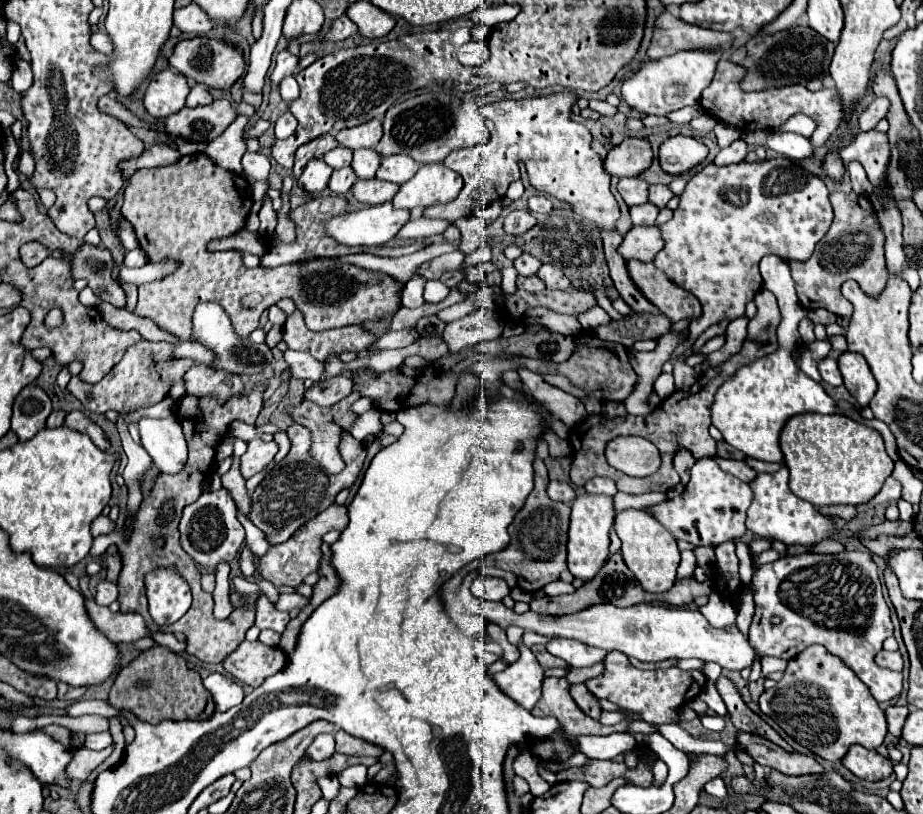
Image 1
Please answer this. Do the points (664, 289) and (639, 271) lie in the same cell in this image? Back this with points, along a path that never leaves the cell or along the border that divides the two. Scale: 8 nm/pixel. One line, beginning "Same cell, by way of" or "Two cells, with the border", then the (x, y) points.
Same cell, by way of (650, 280)

